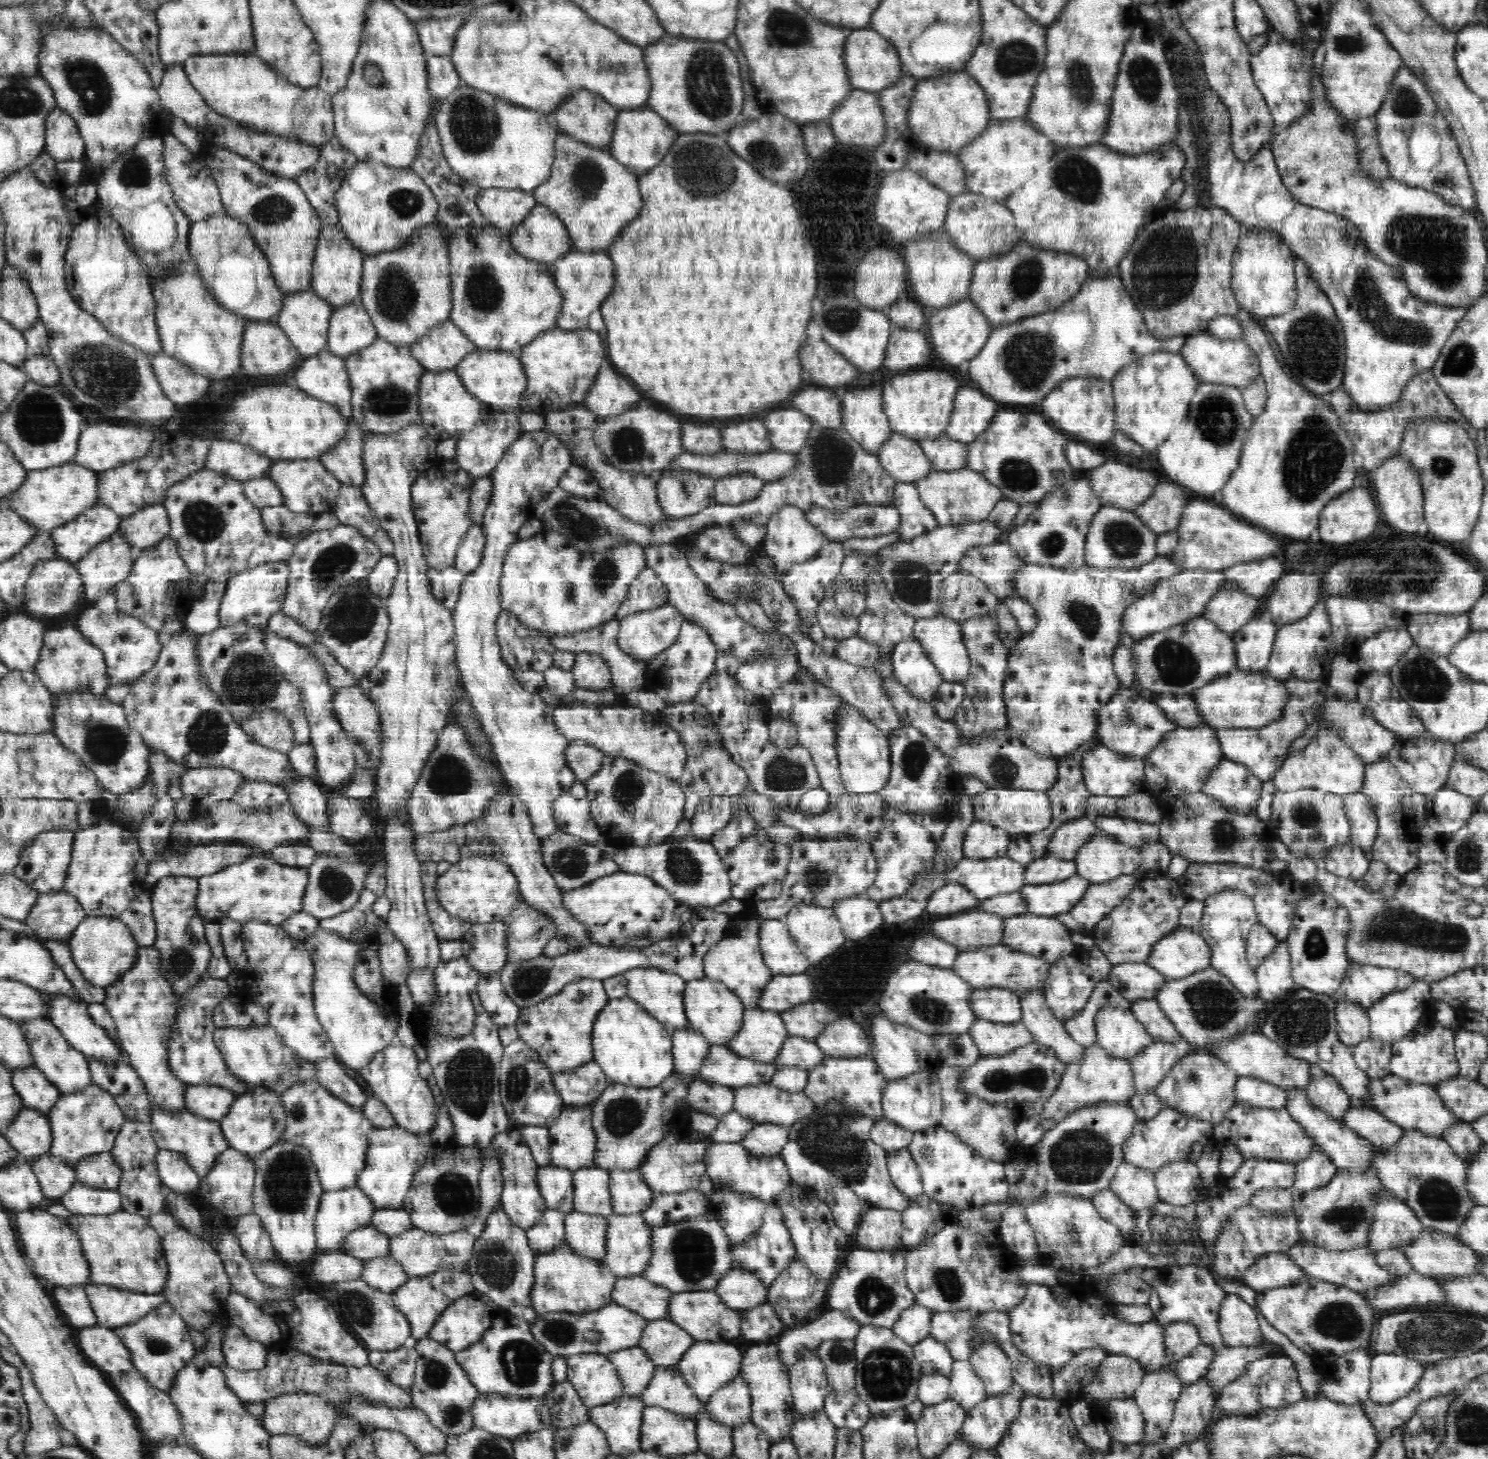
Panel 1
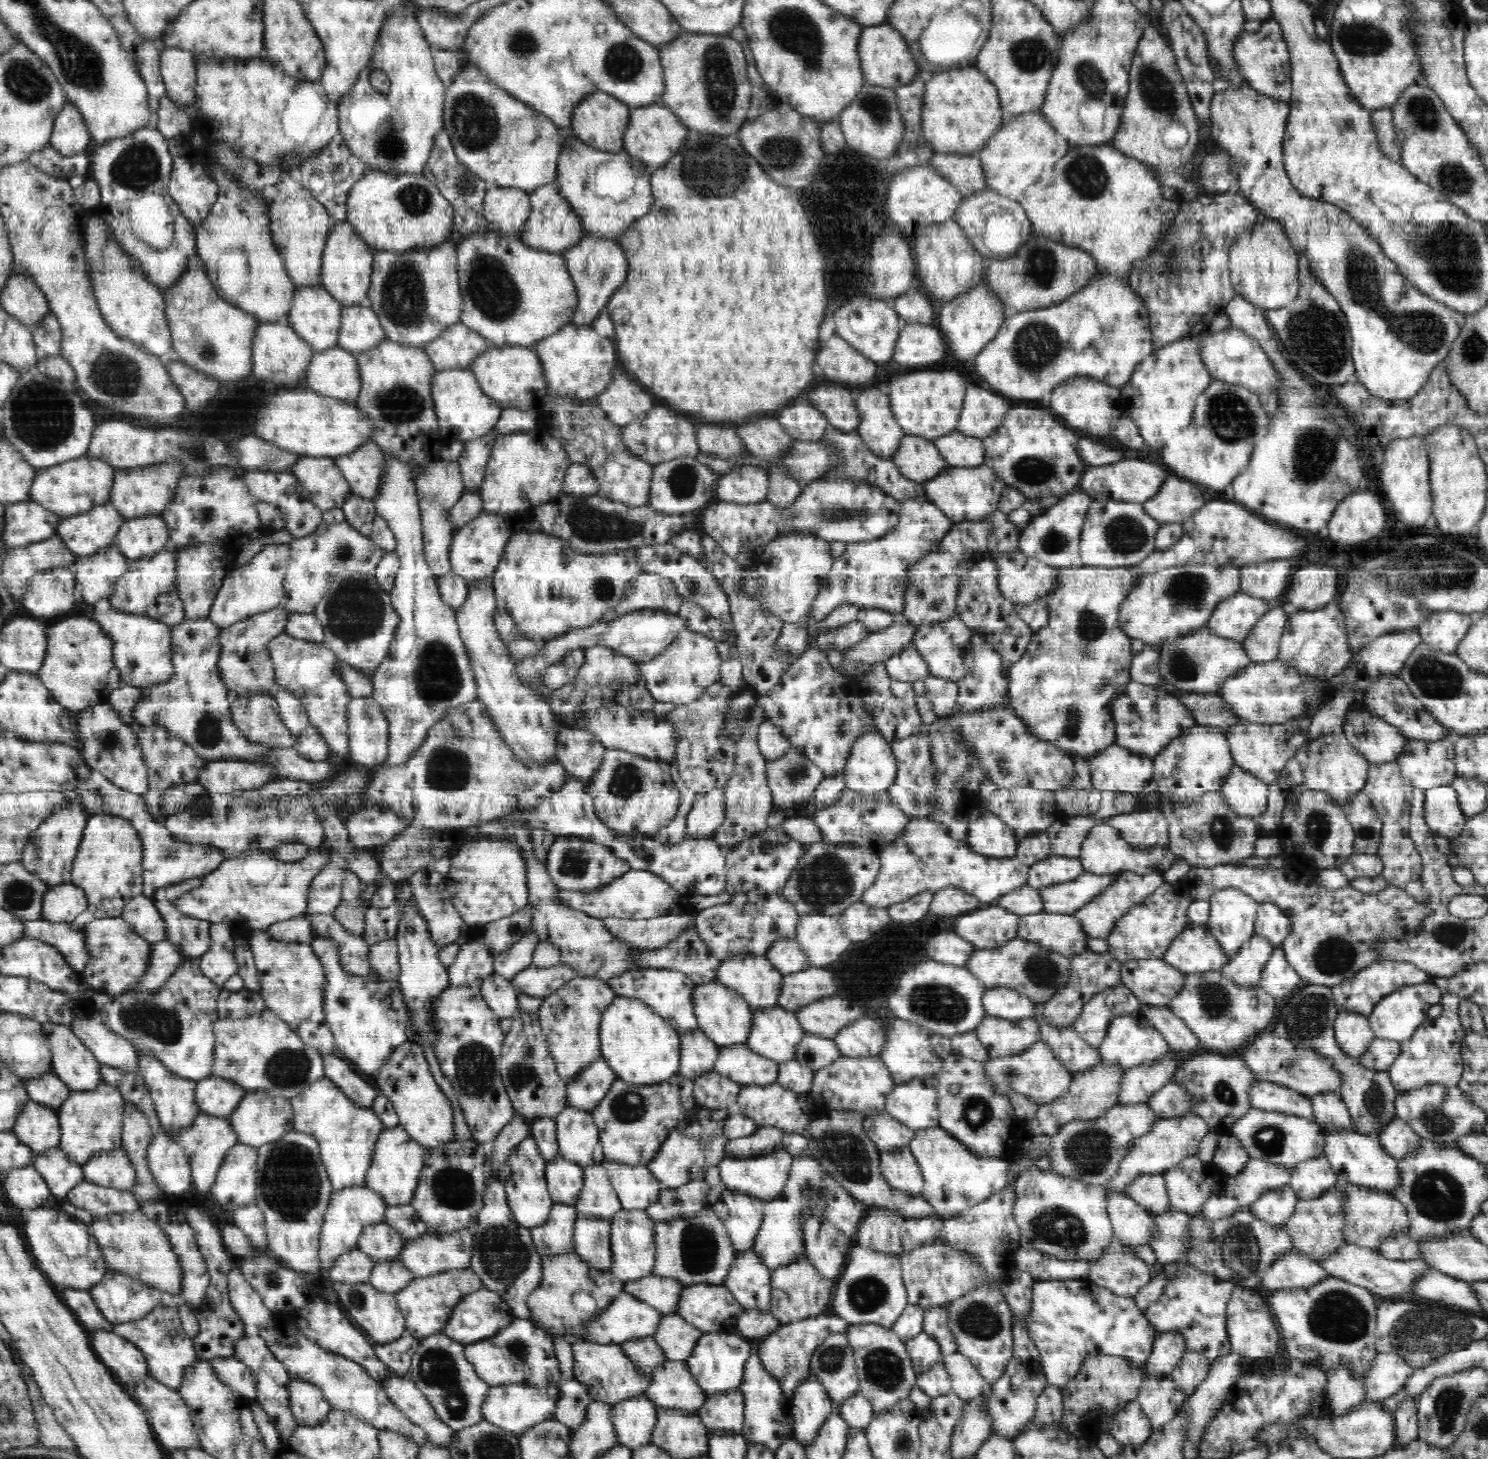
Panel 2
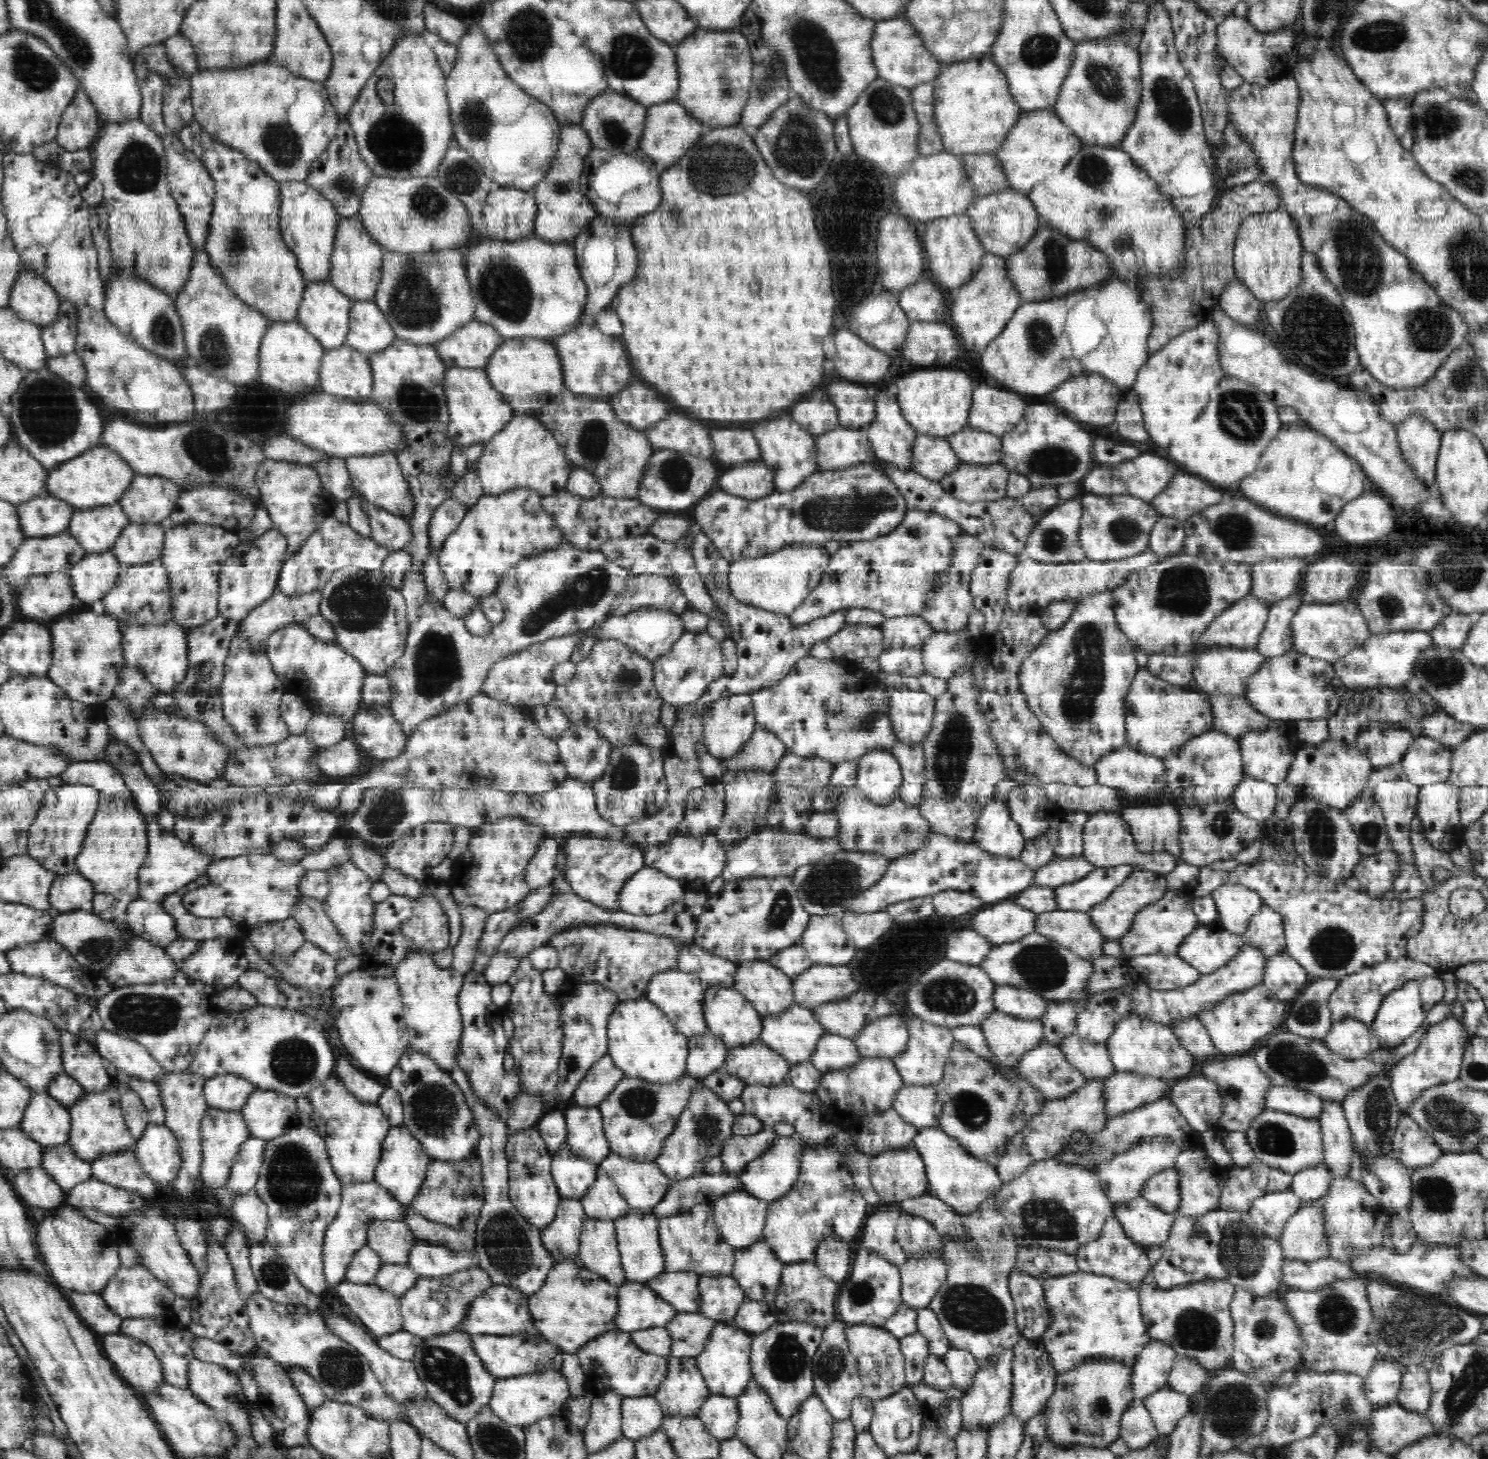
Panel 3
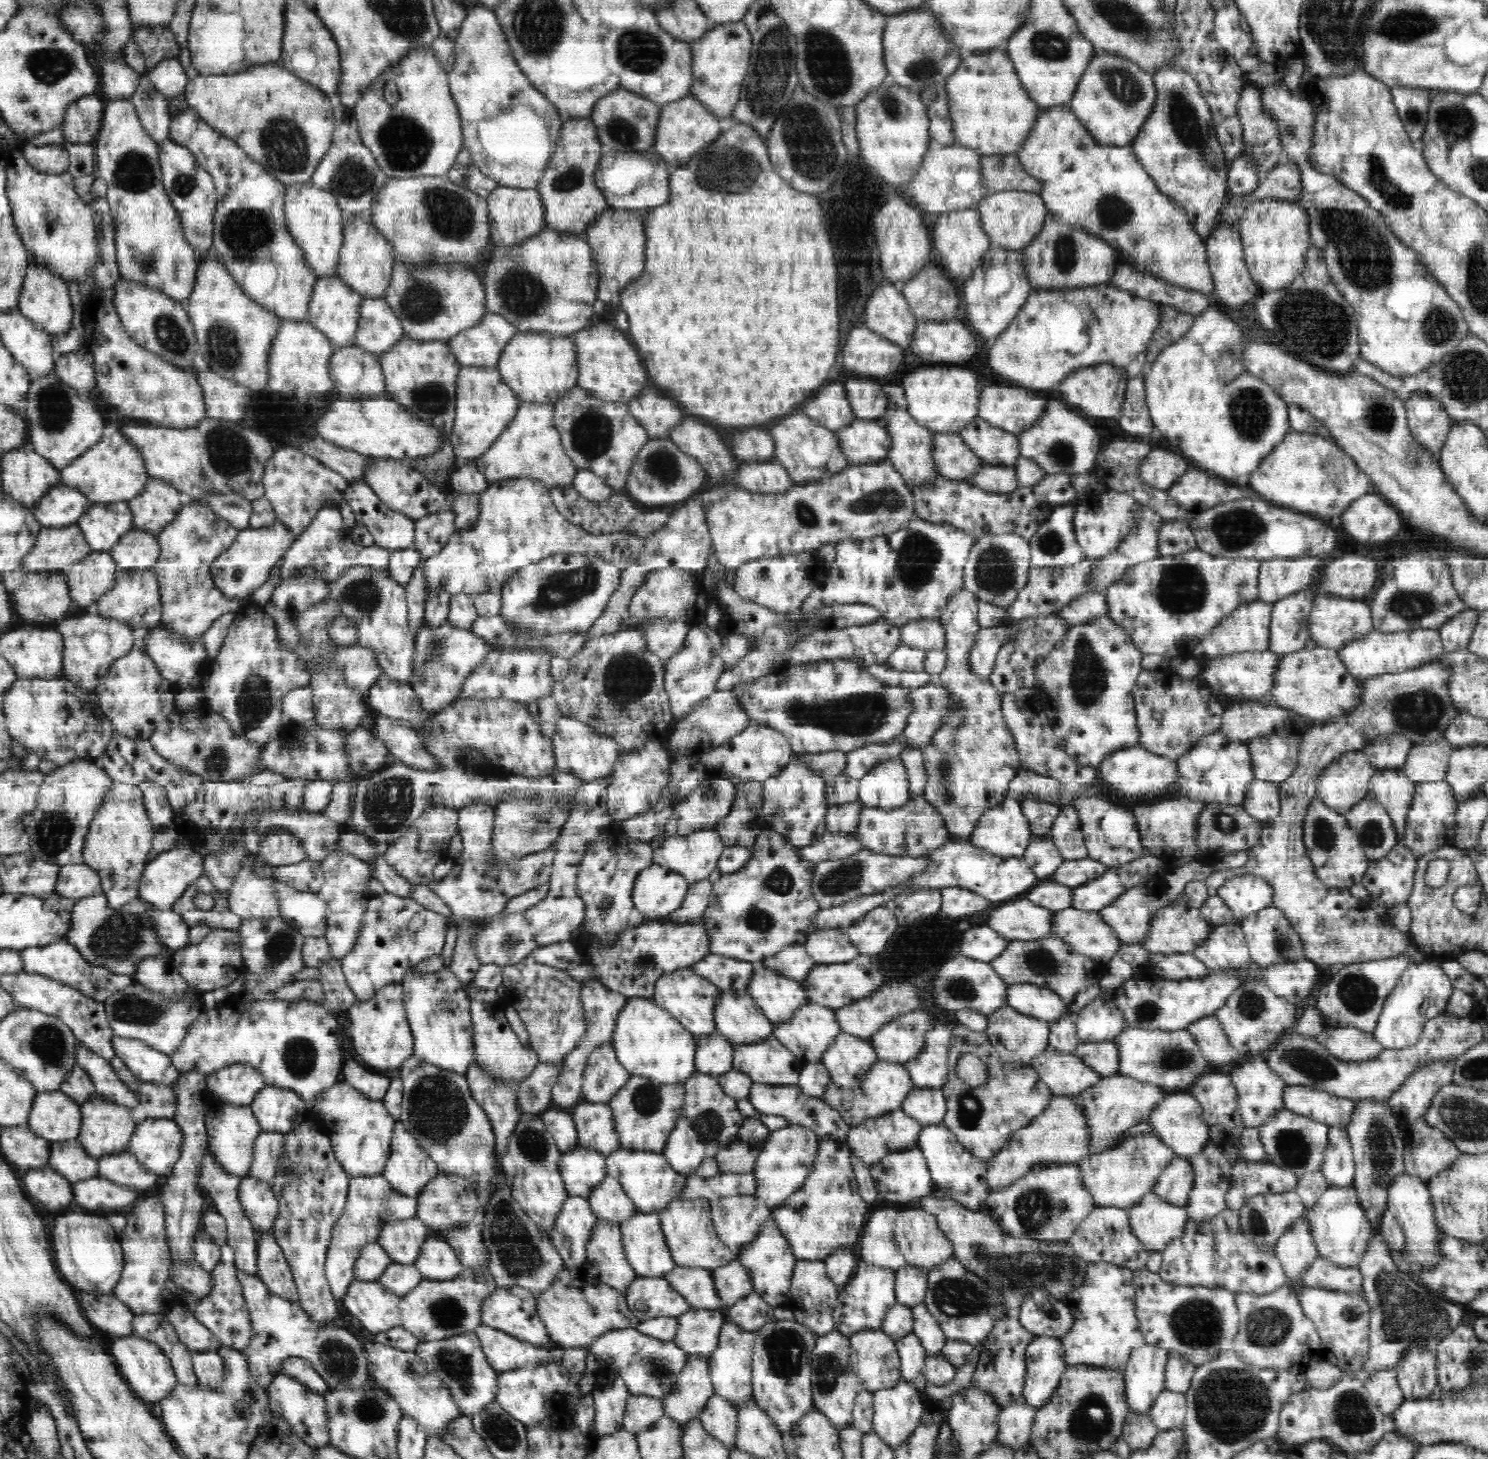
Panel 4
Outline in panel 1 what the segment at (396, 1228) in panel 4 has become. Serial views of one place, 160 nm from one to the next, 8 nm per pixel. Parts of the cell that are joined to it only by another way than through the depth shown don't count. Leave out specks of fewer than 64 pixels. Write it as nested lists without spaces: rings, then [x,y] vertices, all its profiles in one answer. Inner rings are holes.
[[[368,1224],[349,1232],[338,1250],[358,1260],[367,1261],[388,1256],[389,1242],[390,1236]]]

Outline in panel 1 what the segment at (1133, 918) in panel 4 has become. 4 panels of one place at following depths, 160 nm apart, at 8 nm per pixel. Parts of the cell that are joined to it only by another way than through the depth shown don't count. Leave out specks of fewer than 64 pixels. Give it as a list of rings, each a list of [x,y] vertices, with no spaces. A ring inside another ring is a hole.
[[[1120,875],[1102,884],[1089,884],[1085,895],[1068,912],[1055,917],[1072,932],[1088,932],[1113,911],[1130,894],[1140,879],[1134,875]]]

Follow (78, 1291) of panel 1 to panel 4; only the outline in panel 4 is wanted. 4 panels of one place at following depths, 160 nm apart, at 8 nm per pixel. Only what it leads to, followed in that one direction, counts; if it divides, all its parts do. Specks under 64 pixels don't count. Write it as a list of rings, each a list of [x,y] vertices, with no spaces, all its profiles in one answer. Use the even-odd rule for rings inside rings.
[[[84,1293],[78,1296],[81,1311],[92,1325],[112,1336],[125,1337],[133,1334],[135,1314],[112,1293]]]

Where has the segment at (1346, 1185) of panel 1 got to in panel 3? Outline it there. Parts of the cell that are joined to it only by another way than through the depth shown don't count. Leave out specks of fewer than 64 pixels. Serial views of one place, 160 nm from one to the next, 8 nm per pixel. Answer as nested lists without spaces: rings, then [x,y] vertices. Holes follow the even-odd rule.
[[[1322,1199],[1303,1202],[1286,1221],[1279,1238],[1284,1260],[1318,1260],[1330,1254]]]

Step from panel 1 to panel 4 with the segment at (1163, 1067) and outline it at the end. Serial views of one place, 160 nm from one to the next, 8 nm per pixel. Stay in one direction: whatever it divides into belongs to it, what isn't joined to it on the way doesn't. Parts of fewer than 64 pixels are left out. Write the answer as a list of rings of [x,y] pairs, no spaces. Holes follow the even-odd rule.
[[[1124,1075],[1102,1077],[1094,1086],[1086,1088],[1080,1094],[1072,1095],[1072,1099],[1082,1107],[1086,1115],[1086,1129],[1091,1137],[1091,1153],[1103,1153],[1117,1146],[1124,1139],[1126,1130],[1144,1123],[1153,1108],[1166,1095],[1158,1085],[1142,1083]]]

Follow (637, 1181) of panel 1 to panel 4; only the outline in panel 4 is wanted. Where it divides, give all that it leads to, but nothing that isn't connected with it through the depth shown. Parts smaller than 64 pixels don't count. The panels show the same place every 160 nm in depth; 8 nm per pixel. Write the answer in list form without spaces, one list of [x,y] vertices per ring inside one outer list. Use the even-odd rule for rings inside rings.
[[[618,1149],[606,1158],[607,1174],[618,1179],[624,1192],[634,1201],[642,1213],[657,1213],[678,1198],[689,1177],[687,1173],[676,1172],[660,1152]]]

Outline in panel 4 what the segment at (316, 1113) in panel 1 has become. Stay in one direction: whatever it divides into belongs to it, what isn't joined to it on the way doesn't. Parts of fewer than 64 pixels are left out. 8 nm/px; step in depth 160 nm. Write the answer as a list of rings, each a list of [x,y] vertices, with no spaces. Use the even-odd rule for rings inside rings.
[[[336,1083],[309,1100],[305,1116],[316,1121],[316,1128],[330,1140],[335,1157],[351,1176],[374,1176],[383,1172],[390,1158],[392,1136],[397,1120],[387,1113],[383,1101],[370,1100],[351,1084]],[[315,1110],[317,1118],[313,1118]]]

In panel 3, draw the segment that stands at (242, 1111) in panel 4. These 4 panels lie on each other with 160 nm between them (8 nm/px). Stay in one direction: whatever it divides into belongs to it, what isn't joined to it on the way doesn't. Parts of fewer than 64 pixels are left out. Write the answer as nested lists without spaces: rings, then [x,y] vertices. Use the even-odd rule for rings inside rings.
[[[209,1107],[202,1119],[202,1164],[200,1182],[208,1188],[220,1188],[227,1181],[230,1167],[238,1158],[238,1151],[242,1144],[250,1138],[250,1131],[246,1126],[240,1111],[226,1111]]]

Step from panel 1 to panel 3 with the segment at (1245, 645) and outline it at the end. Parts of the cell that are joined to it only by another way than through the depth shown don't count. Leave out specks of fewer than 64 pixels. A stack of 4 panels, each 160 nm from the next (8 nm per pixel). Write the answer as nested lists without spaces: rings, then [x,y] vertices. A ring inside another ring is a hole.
[[[1298,595],[1270,604],[1266,626],[1255,646],[1266,659],[1286,654],[1293,649],[1291,620],[1302,604],[1302,598]]]

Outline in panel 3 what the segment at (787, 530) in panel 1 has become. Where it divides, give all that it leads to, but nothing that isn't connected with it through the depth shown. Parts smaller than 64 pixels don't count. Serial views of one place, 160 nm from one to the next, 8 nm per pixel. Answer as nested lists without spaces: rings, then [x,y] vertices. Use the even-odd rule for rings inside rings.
[[[782,416],[780,420],[756,426],[751,431],[760,447],[760,460],[774,473],[776,492],[790,492],[808,476],[820,472],[815,453],[816,435],[802,428],[792,417]],[[792,545],[744,564],[734,562],[729,570],[731,594],[739,602],[790,616],[820,585],[822,574],[828,569],[830,556],[820,545]]]

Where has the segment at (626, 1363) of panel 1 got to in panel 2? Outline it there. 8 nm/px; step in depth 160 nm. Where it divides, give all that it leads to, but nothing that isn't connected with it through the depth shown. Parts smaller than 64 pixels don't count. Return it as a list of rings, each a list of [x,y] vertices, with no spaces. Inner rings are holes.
[[[653,1336],[636,1340],[626,1340],[621,1344],[623,1352],[635,1364],[639,1374],[652,1374],[658,1364],[666,1360],[662,1349]]]

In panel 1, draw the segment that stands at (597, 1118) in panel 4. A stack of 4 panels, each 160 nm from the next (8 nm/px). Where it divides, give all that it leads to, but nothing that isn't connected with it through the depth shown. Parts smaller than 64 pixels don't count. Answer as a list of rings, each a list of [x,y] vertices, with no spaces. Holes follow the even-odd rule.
[[[594,1102],[582,1105],[581,1107],[564,1106],[558,1118],[549,1126],[552,1165],[560,1168],[568,1168],[572,1171],[594,1166],[593,1158],[597,1139],[591,1121],[593,1106]]]

